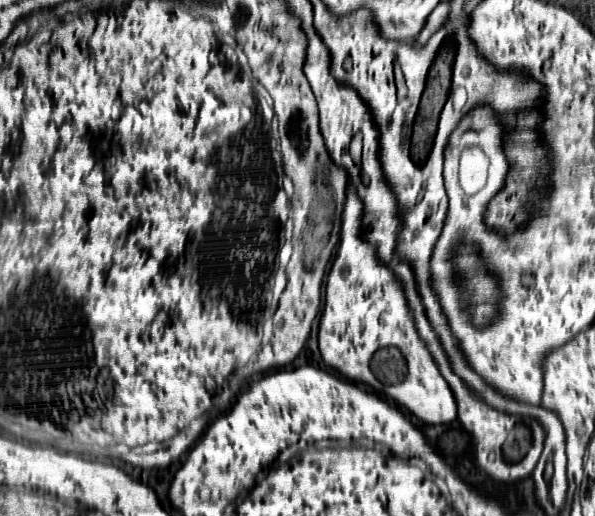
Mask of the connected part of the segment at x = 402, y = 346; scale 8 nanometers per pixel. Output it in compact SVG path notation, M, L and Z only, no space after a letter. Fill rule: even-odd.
M348 192L348 200L342 214L340 246L330 274L327 274L326 300L320 318L318 348L322 360L327 367L334 368L333 371L342 374L343 378L350 382L366 384L376 394L392 398L396 404L404 406L408 412L412 412L426 424L452 422L456 418L454 396L448 390L448 386L442 386L442 378L432 366L428 352L422 348L422 340L414 330L408 307L402 286L396 282L394 274L378 262L374 248L366 248L366 244L358 240L356 200L354 192ZM356 302L360 302L360 306L356 306ZM384 346L396 346L406 360L408 374L400 384L396 384L398 388L390 388L378 382L370 372L370 358Z

